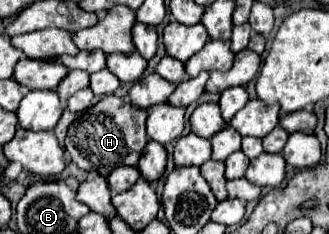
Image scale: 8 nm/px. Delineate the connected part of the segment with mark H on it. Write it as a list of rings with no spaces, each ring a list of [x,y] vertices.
[[[113,94],[101,98],[95,106],[85,110],[71,126],[65,138],[65,148],[69,150],[73,162],[81,170],[97,170],[101,176],[107,176],[113,168],[129,164],[135,166],[145,144],[145,118],[147,112],[125,102],[123,98],[117,98]]]

